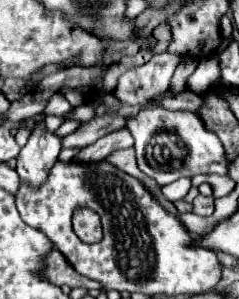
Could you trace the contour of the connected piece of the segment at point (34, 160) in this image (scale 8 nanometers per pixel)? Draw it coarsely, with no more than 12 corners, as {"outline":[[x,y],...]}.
{"outline":[[44,121],[18,155],[20,179],[40,185],[56,163],[60,137]]}

